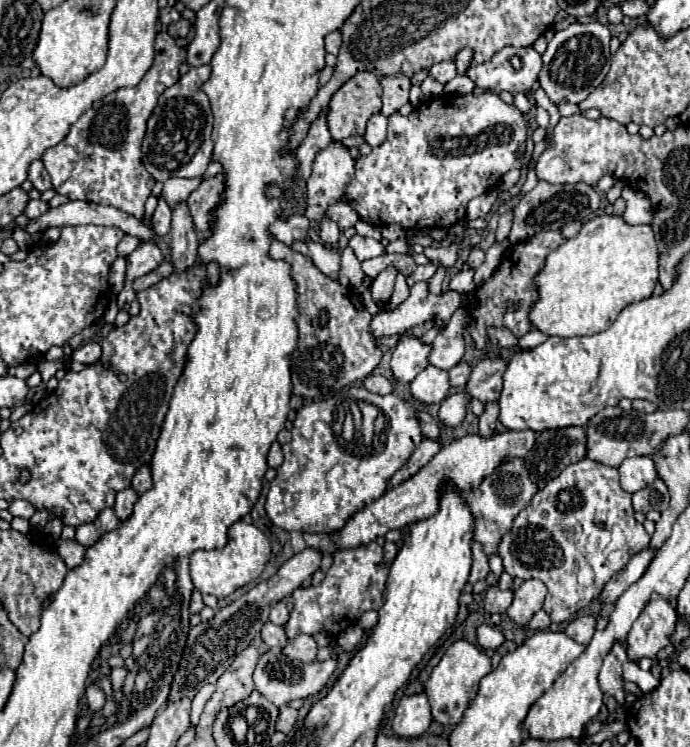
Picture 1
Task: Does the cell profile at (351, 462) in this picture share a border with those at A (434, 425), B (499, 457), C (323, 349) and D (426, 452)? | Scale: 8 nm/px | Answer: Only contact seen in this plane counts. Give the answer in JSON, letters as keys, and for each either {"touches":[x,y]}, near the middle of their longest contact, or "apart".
{"A":{"touches":[420,425]},"B":{"touches":[357,512]},"C":{"touches":[334,392]},"D":{"touches":[405,463]}}

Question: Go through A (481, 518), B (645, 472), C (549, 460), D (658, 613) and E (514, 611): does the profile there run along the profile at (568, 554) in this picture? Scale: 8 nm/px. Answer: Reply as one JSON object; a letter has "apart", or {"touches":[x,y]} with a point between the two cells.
{"A":{"touches":[513,519]},"B":{"touches":[620,484]},"C":{"touches":[560,472]},"D":"apart","E":{"touches":[543,584]}}

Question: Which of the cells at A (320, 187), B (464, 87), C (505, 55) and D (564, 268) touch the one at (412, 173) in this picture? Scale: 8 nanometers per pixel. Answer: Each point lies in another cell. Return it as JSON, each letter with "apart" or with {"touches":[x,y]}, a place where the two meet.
{"A":{"touches":[349,180]},"B":{"touches":[458,94]},"C":{"touches":[490,92]},"D":"apart"}

